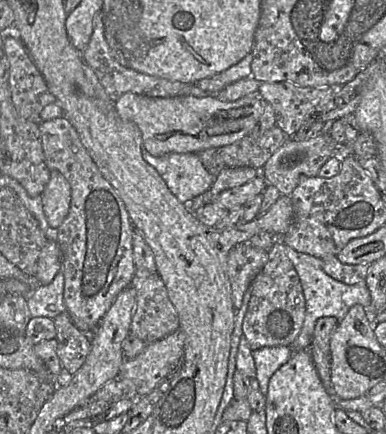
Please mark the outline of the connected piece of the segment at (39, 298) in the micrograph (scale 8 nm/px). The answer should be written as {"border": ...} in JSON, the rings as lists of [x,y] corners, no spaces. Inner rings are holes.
{"border":[[[60,272],[51,283],[40,285],[27,297],[27,304],[32,318],[44,317],[55,319],[67,310],[64,303],[64,276]]]}

